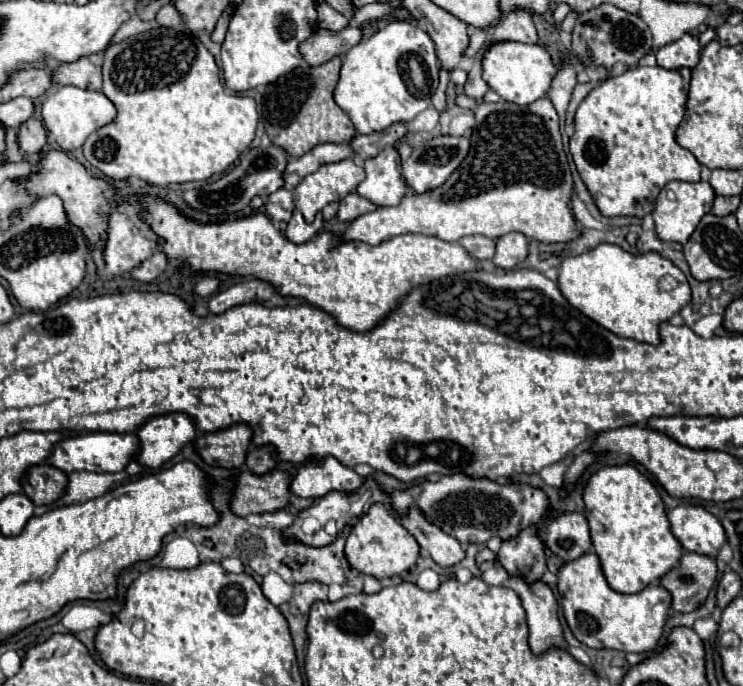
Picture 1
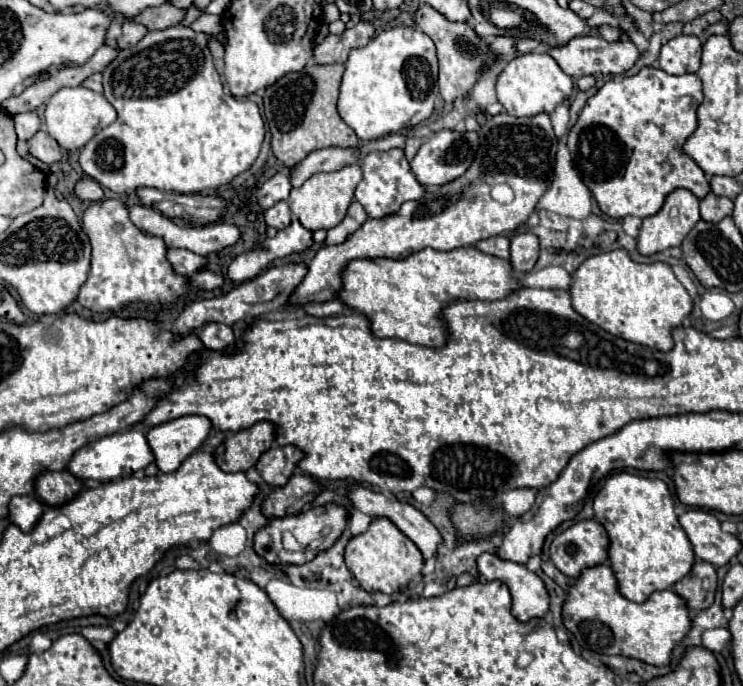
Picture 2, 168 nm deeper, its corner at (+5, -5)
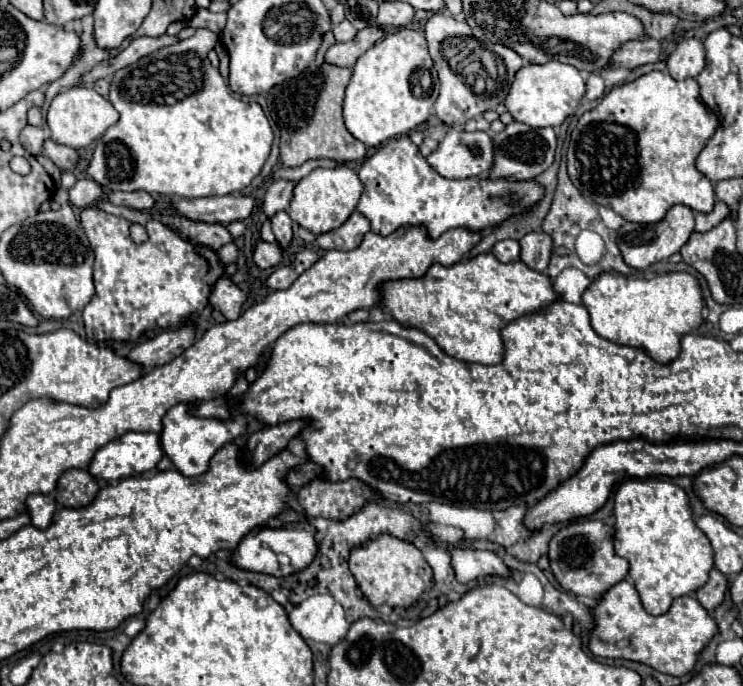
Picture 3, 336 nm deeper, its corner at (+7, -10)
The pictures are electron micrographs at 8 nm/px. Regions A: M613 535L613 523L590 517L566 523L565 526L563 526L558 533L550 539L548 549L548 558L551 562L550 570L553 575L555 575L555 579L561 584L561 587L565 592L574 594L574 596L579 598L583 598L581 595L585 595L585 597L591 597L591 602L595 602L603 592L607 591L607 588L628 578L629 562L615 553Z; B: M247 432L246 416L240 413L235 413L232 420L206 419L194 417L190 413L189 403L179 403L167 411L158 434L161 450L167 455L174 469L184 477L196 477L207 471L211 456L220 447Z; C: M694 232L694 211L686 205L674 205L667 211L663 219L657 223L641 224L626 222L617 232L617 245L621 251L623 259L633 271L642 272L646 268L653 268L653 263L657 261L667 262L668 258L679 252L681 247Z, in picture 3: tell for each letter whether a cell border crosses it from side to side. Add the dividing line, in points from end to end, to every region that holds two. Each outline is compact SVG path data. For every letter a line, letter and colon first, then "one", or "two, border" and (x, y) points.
A: one
B: one
C: one

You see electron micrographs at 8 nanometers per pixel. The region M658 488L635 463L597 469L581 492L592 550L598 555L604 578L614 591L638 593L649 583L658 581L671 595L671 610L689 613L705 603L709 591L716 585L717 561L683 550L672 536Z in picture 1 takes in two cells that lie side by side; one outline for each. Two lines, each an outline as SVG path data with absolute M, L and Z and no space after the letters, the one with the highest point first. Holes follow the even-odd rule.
M635 463L601 467L584 485L581 496L592 550L600 559L604 578L618 593L642 591L678 565L683 547L672 536L659 487Z
M683 550L678 565L658 580L671 595L671 610L689 613L701 607L718 581L717 561Z

